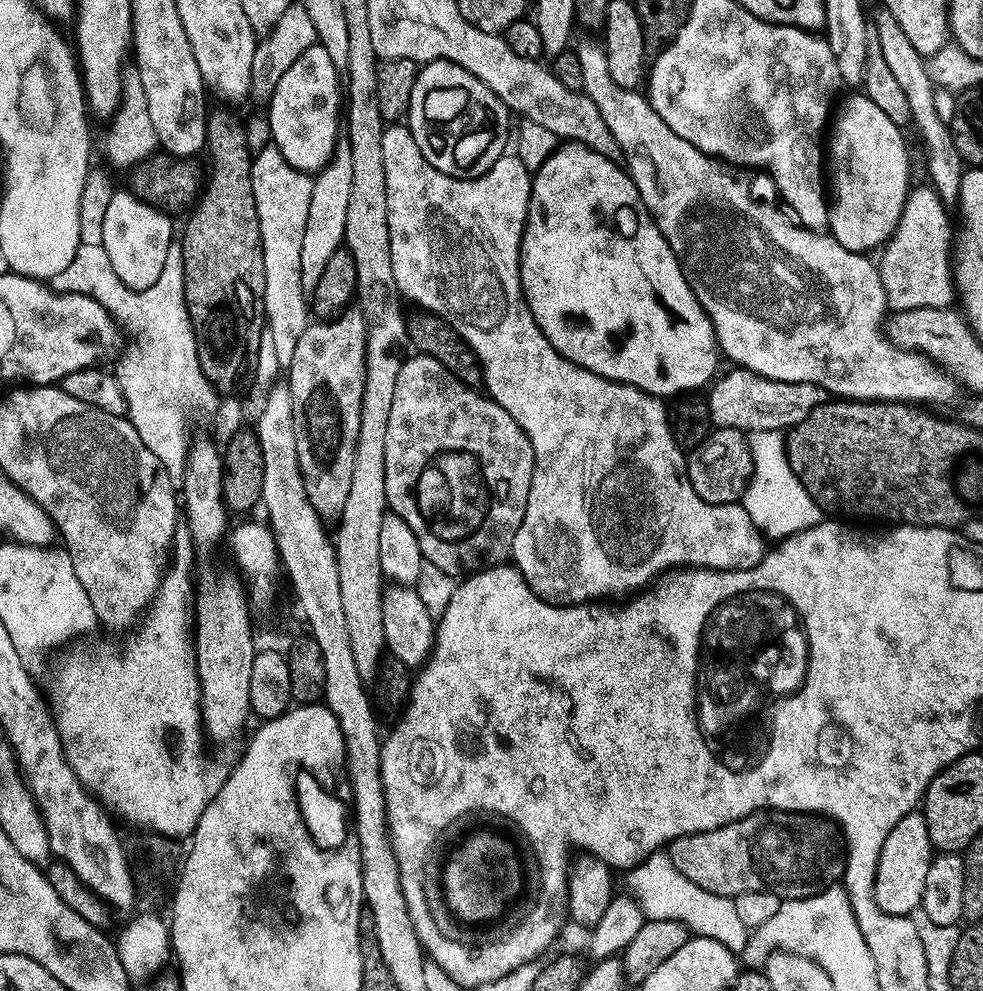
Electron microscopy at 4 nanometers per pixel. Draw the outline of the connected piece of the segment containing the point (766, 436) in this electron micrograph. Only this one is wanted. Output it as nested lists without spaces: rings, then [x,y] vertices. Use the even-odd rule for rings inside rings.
[[[776,421],[746,424],[738,432],[740,448],[752,456],[752,476],[748,480],[742,503],[756,529],[772,542],[779,542],[785,536],[812,528],[822,519],[820,505],[804,489],[794,470],[790,470],[788,454],[793,435],[793,425]]]

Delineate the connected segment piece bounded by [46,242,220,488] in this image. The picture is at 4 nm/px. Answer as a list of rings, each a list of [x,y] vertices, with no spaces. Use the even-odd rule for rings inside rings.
[[[81,243],[74,262],[70,262],[70,266],[62,270],[62,274],[58,274],[47,283],[46,291],[53,298],[87,300],[96,307],[97,312],[107,323],[108,320],[112,324],[120,323],[130,334],[132,342],[125,350],[116,372],[114,371],[114,380],[125,407],[128,406],[127,419],[141,435],[150,452],[162,462],[172,486],[181,487],[188,461],[190,431],[187,420],[194,403],[192,395],[197,392],[201,396],[199,399],[202,401],[203,411],[208,414],[215,408],[217,402],[220,402],[214,386],[203,374],[199,364],[197,338],[183,298],[183,258],[179,251],[173,250],[166,262],[166,270],[162,270],[162,278],[158,278],[158,286],[154,286],[148,292],[131,292],[126,290],[126,286],[122,286],[118,274],[114,274],[114,262],[110,262],[110,254],[104,243],[88,243]]]

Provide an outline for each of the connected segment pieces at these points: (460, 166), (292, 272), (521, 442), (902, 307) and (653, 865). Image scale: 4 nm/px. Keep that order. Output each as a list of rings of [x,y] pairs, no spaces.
[[[435,56],[419,65],[406,119],[422,150],[455,176],[486,171],[513,143],[514,120],[492,97],[491,90],[487,76],[449,56]]]
[[[275,143],[266,145],[258,154],[255,153],[251,166],[251,180],[255,198],[256,213],[259,216],[259,226],[262,230],[263,257],[265,259],[266,278],[268,279],[268,310],[271,323],[276,328],[276,344],[290,354],[298,350],[298,342],[302,342],[302,334],[310,327],[310,304],[308,292],[303,288],[301,254],[305,239],[306,222],[313,190],[313,177],[302,174],[291,168],[283,149]]]
[[[417,353],[409,355],[399,368],[394,384],[394,398],[390,402],[390,418],[386,422],[386,498],[388,508],[418,538],[420,555],[425,561],[443,572],[454,570],[454,560],[450,558],[450,548],[436,544],[430,534],[426,536],[424,524],[434,522],[433,515],[424,508],[424,482],[426,478],[442,472],[438,466],[442,462],[442,450],[434,452],[412,452],[412,440],[408,448],[400,452],[400,436],[440,436],[448,450],[468,450],[472,462],[482,464],[484,482],[484,510],[488,514],[488,524],[476,526],[498,526],[502,536],[511,544],[522,518],[526,514],[526,502],[530,498],[530,482],[534,474],[536,459],[532,436],[516,416],[510,414],[494,398],[490,398],[479,383],[464,384],[453,371],[440,360],[430,355]]]
[[[928,184],[905,195],[894,234],[887,244],[884,254],[878,260],[878,270],[882,278],[883,290],[891,311],[908,311],[923,307],[947,307],[947,223],[949,213],[935,189]]]
[[[667,851],[652,852],[641,864],[627,873],[627,891],[640,904],[645,917],[654,919],[672,919],[682,923],[689,933],[705,936],[714,942],[722,942],[726,950],[740,954],[748,944],[750,929],[741,921],[738,910],[731,896],[710,894],[710,890],[702,890],[702,886],[694,886],[678,866],[668,857]]]

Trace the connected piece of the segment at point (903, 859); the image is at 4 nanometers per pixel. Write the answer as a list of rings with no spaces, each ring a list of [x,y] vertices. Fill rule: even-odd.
[[[913,810],[886,834],[886,842],[882,842],[882,854],[878,858],[878,870],[876,871],[876,881],[874,882],[873,898],[876,904],[886,914],[891,916],[908,916],[914,909],[920,907],[920,899],[926,890],[926,874],[930,871],[934,849],[930,842],[930,830],[926,830],[926,818],[923,811]]]

